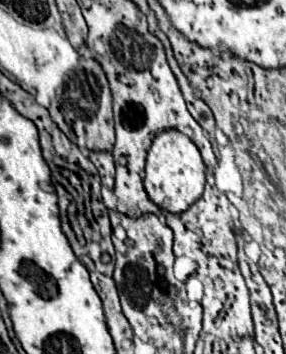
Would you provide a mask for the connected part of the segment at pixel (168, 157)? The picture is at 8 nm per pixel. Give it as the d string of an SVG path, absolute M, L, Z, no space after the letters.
M171 129L163 131L153 139L153 145L147 153L147 167L145 167L145 191L149 199L163 211L169 213L183 213L187 211L201 195L205 187L205 165L199 155L199 149L193 145L189 137Z

